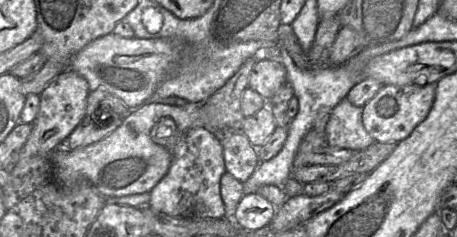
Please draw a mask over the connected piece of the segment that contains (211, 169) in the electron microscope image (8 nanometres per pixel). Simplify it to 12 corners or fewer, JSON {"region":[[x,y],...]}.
{"region":[[217,134],[156,139],[171,154],[148,206],[173,217],[227,217]]}

